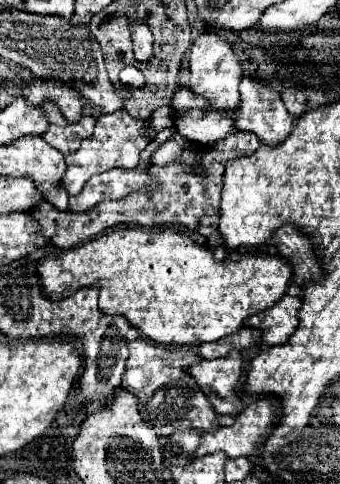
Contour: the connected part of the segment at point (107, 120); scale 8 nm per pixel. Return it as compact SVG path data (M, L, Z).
M116 110L112 114L100 116L96 120L96 128L94 134L86 140L82 140L80 150L76 150L74 154L66 156L66 164L68 170L64 174L62 186L66 188L66 192L70 196L74 196L76 192L80 192L80 188L96 174L108 172L112 168L136 168L138 166L138 158L140 152L148 146L148 138L142 136L142 128L144 128L146 120L136 120L132 118L126 110Z

